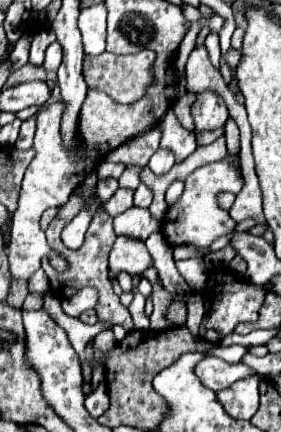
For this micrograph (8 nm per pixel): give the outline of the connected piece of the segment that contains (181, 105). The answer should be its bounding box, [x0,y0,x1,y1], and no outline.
[173,92,196,131]

